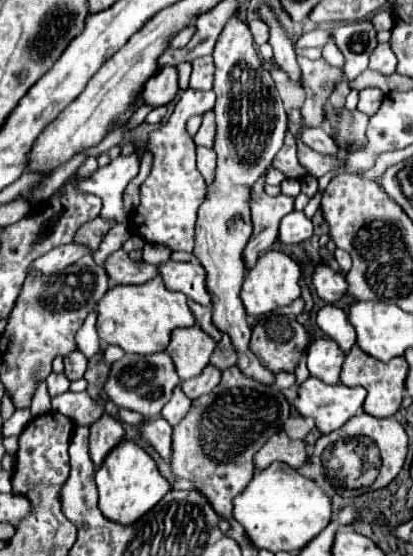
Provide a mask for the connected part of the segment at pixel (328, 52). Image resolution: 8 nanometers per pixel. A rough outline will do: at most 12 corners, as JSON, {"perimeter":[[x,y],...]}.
{"perimeter":[[333,41],[322,48],[322,58],[342,68],[343,54]]}

